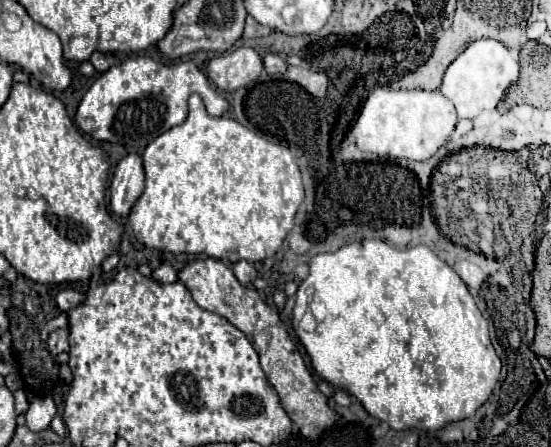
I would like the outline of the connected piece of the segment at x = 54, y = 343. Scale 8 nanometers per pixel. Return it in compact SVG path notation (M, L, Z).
M56 329L48 337L48 349L52 355L68 351L68 329Z

